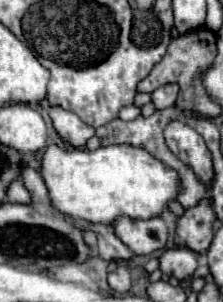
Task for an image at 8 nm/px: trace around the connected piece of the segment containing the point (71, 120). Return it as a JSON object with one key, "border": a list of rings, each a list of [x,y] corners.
{"border":[[[50,108],[50,118],[54,122],[56,132],[62,136],[62,140],[74,148],[84,148],[86,142],[96,134],[96,130],[84,124],[74,112],[62,108]]]}

